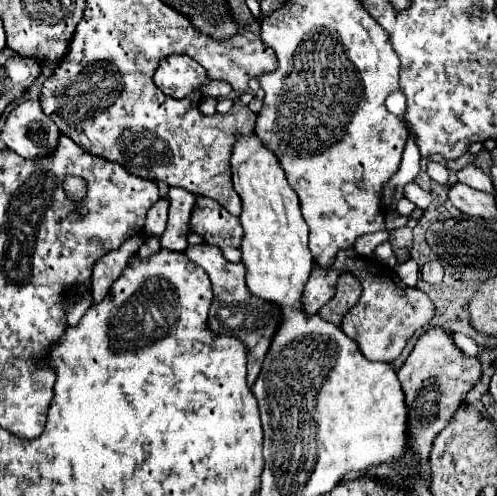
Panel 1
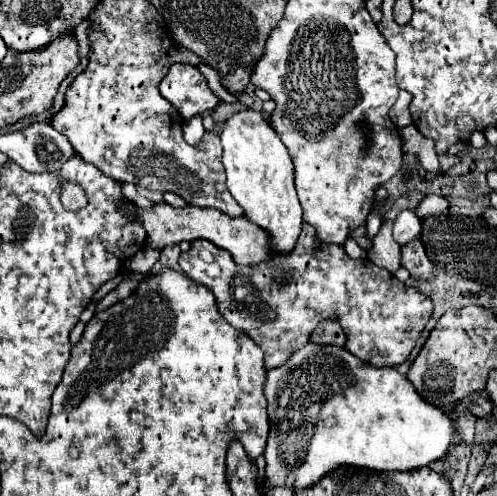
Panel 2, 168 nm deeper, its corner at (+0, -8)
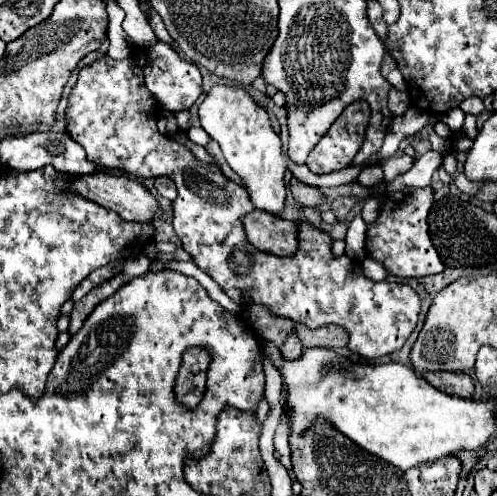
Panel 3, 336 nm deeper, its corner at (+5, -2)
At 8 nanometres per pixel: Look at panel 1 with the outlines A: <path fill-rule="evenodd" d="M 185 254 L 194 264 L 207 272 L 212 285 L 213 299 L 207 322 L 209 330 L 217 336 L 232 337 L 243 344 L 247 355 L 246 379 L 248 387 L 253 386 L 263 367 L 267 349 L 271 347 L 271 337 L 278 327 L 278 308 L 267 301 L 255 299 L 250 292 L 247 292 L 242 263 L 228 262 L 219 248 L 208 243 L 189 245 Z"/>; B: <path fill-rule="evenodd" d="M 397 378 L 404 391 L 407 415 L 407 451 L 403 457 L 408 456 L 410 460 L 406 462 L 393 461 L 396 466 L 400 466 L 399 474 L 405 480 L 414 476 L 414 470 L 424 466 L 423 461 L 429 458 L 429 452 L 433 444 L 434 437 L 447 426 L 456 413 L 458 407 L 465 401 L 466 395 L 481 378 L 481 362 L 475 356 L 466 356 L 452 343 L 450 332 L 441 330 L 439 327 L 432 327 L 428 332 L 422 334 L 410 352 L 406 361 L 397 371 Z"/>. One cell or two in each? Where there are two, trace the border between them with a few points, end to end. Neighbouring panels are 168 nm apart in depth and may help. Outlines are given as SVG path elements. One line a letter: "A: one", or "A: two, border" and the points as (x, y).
A: one
B: one

